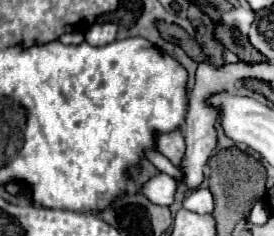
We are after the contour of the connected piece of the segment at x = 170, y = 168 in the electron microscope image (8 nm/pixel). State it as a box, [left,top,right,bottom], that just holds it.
[145,148,183,182]

